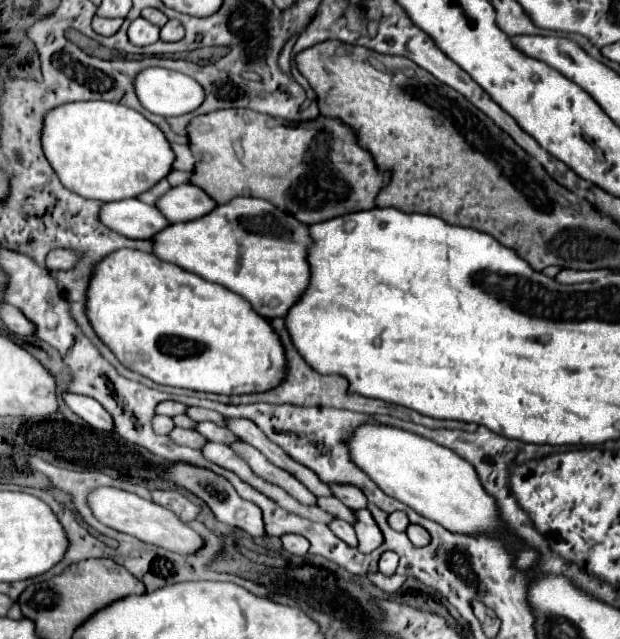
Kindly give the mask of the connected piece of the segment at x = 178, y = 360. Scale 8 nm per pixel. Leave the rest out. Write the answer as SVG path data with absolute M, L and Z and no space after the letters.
M124 248L106 256L90 280L86 314L114 356L126 368L156 384L214 394L252 394L268 392L268 388L276 388L284 380L284 346L270 320L248 306L242 296L232 294L232 290L164 262L154 254Z

